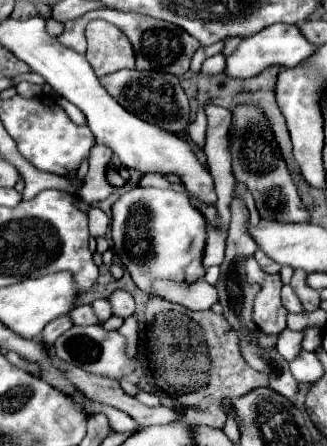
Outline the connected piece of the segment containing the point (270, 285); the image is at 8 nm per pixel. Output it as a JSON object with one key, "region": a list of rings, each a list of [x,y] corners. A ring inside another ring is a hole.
{"region":[[[255,258],[245,260],[245,272],[249,284],[261,284],[259,294],[253,300],[253,320],[265,334],[281,334],[287,322],[287,310],[281,304],[281,276],[267,274],[255,262]]]}

